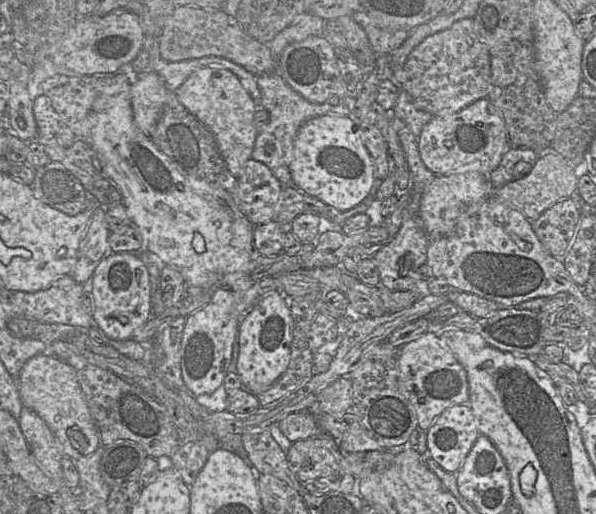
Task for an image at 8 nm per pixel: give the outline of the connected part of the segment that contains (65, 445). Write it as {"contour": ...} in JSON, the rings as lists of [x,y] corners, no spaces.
{"contour":[[[45,351],[24,364],[17,384],[23,406],[32,409],[46,422],[65,457],[76,460],[92,454],[101,445],[99,430],[72,366]]]}

